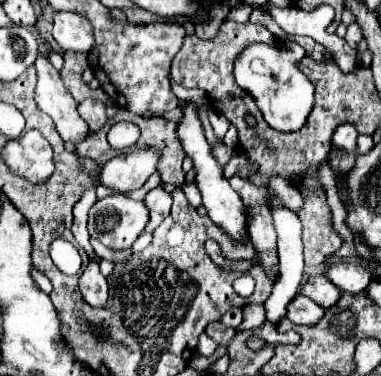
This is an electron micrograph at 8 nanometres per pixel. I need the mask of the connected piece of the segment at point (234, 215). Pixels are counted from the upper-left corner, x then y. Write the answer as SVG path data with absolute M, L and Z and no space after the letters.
M182 101L182 119L178 121L178 137L186 157L192 159L192 167L196 171L196 185L202 193L202 205L206 207L206 215L218 225L234 243L248 243L248 225L246 225L246 207L240 195L230 187L222 173L222 165L212 155L212 147L206 141L204 125L198 119L198 105L194 101Z

